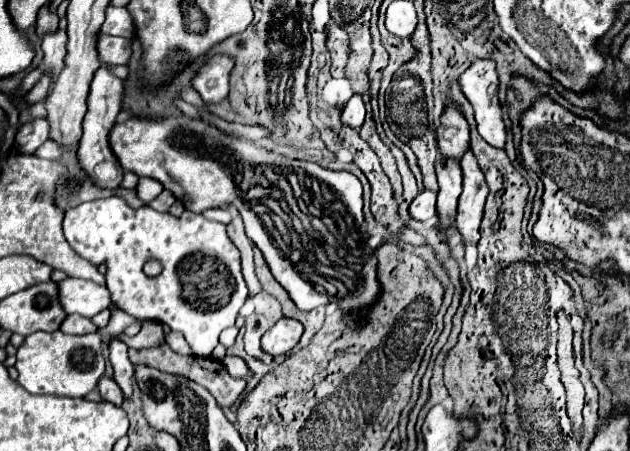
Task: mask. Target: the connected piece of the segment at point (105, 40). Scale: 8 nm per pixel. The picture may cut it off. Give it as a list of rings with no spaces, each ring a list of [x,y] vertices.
[[[100,32],[100,36],[96,38],[96,50],[100,60],[110,64],[126,64],[130,58],[130,46],[132,40],[120,36],[108,36],[104,32]]]

